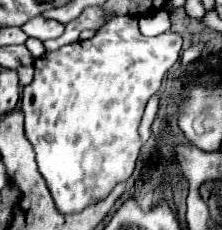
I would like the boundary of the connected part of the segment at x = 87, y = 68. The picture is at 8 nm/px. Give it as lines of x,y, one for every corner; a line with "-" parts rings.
117,16
95,32
91,40
73,42
53,54
35,60
35,78
23,88
21,112
25,116
25,136
37,154
39,172
47,180
57,208
65,214
79,212
105,198
115,184
127,182
141,152
139,122
147,100
159,90
167,70
179,60
181,36
165,32
147,38
139,32
137,18

